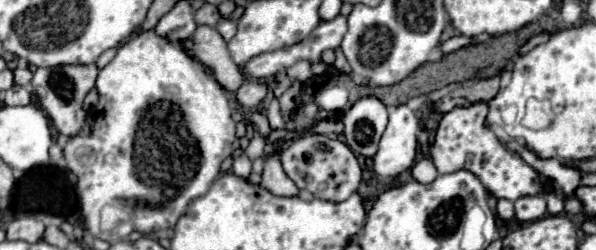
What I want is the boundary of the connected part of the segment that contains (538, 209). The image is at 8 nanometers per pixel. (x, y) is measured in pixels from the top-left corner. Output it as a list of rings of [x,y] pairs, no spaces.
[[[524,196],[514,202],[514,216],[518,222],[532,222],[546,214],[546,198],[544,196]]]

